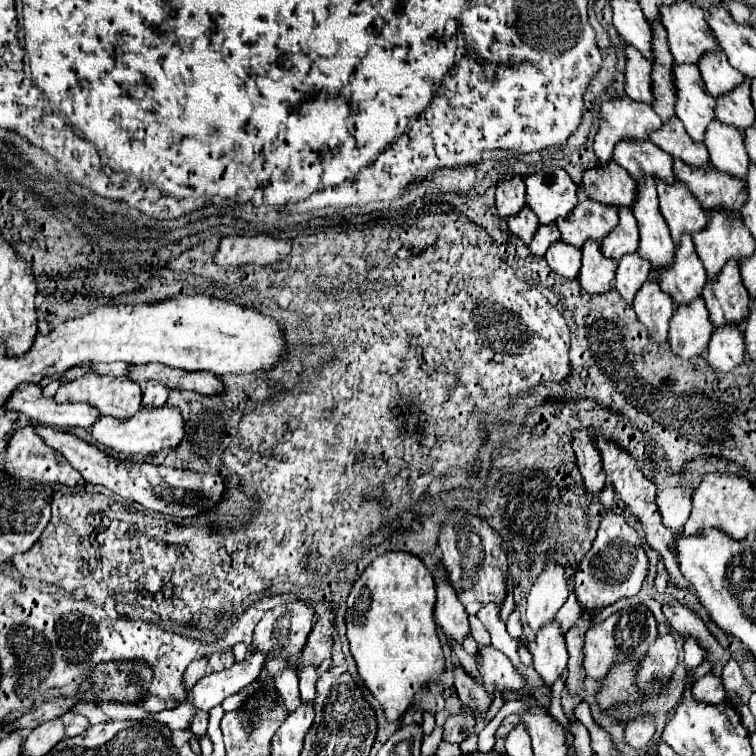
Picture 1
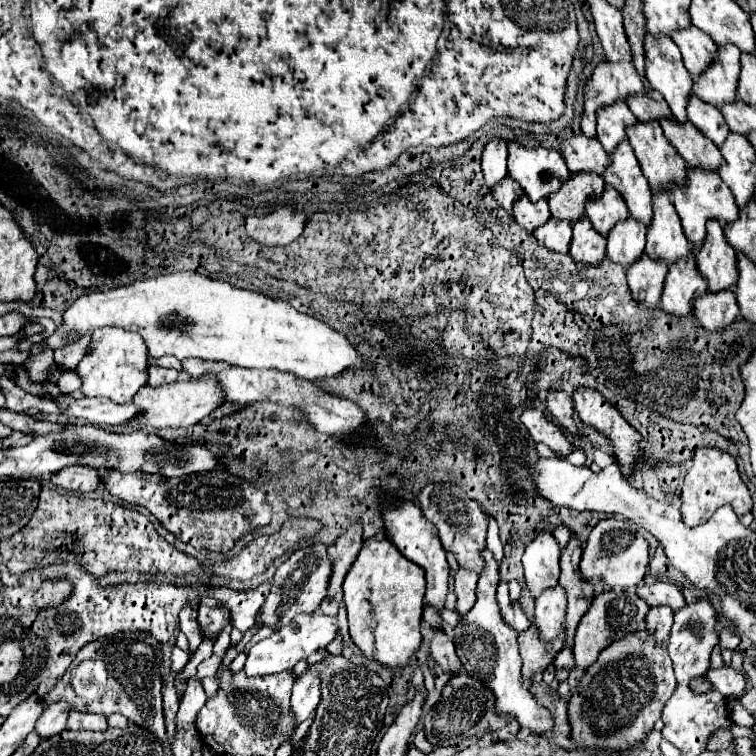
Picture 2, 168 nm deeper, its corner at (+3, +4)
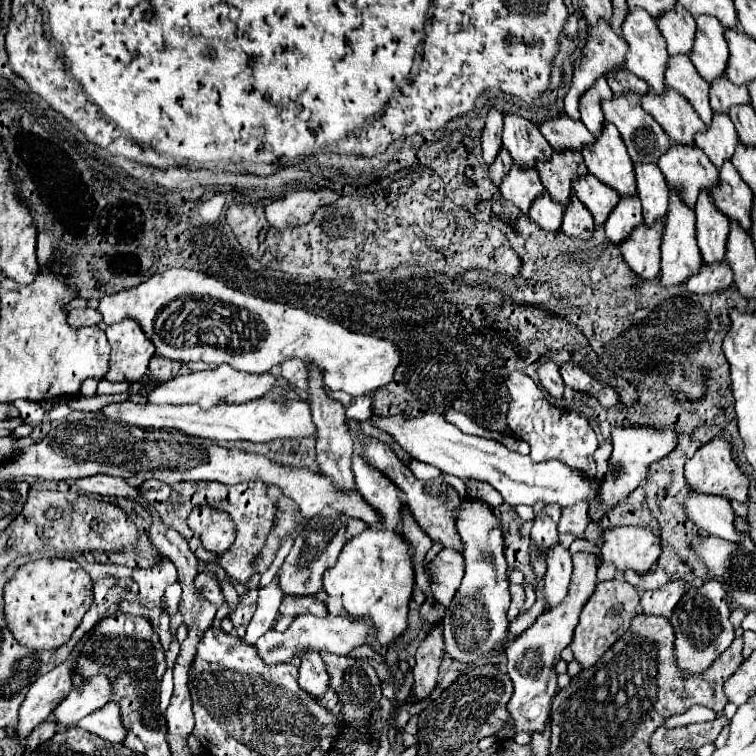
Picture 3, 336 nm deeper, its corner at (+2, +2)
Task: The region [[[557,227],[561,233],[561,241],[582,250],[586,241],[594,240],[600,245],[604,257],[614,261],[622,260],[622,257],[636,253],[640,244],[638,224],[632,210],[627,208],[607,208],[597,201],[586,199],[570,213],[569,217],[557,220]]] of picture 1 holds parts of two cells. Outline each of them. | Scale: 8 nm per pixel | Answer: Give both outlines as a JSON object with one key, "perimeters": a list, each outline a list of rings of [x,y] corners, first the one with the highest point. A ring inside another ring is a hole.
{"perimeters":[[[[586,199],[578,203],[569,217],[557,220],[557,227],[561,241],[582,250],[588,240],[602,243],[606,236],[617,229],[618,222],[619,210]]],[[[620,208],[617,229],[599,243],[604,257],[614,261],[636,253],[640,244],[638,224],[632,210]]]]}

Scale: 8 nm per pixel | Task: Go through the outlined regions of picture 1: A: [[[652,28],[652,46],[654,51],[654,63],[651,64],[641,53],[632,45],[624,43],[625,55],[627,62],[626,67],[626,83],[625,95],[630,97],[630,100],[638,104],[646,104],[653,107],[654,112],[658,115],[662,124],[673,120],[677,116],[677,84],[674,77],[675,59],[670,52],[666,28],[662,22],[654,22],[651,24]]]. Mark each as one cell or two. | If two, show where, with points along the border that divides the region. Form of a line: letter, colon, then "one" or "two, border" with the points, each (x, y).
A: two, border (652, 64), (650, 78), (654, 97), (653, 106)

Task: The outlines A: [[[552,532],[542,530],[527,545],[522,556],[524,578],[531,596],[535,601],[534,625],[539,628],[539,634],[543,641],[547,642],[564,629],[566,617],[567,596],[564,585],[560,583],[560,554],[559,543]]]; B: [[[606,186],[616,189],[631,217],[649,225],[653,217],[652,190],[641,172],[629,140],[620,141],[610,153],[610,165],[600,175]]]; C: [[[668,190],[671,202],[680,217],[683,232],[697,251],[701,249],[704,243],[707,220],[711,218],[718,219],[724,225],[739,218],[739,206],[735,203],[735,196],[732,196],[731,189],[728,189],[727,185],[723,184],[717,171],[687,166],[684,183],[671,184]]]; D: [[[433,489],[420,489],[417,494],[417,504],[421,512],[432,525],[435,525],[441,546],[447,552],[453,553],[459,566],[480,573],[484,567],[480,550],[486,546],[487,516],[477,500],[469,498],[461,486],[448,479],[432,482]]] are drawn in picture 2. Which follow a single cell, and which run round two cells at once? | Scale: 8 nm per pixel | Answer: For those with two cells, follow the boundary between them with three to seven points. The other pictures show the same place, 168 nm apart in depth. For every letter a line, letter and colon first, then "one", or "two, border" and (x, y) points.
A: two, border (559, 582), (545, 588), (536, 598)
B: one
C: one
D: one

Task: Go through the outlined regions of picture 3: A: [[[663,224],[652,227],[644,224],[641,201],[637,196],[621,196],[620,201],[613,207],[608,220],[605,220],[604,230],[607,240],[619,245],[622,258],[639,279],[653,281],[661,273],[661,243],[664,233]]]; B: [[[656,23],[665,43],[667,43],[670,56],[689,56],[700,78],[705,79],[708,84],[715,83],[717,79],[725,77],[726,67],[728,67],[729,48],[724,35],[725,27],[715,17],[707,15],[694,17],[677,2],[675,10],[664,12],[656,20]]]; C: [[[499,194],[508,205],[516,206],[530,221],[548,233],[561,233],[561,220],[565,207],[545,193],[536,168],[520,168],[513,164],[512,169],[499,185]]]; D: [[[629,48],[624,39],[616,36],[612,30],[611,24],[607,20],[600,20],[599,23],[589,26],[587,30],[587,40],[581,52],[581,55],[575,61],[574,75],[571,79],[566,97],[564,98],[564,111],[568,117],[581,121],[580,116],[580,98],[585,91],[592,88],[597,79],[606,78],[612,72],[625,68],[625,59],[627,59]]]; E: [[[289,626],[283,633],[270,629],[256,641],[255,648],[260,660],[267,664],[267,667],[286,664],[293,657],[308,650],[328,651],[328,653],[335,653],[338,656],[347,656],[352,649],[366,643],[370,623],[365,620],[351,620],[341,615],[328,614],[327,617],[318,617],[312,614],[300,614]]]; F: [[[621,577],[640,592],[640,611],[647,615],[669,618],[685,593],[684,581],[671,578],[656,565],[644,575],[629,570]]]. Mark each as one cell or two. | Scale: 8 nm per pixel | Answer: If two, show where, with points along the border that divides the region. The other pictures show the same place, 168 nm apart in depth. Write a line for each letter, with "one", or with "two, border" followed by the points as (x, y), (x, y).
A: two, border (645, 224), (638, 226), (618, 244)
B: two, border (695, 17), (695, 37), (689, 55)
C: two, border (545, 194), (539, 195), (531, 203), (527, 213)
D: one
E: one
F: two, border (671, 579), (656, 590), (645, 590), (640, 593)

